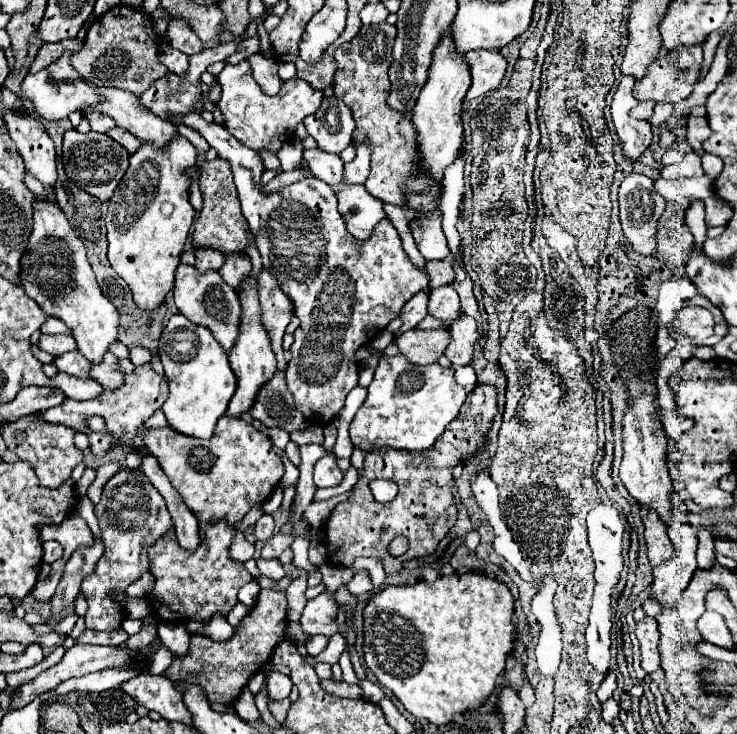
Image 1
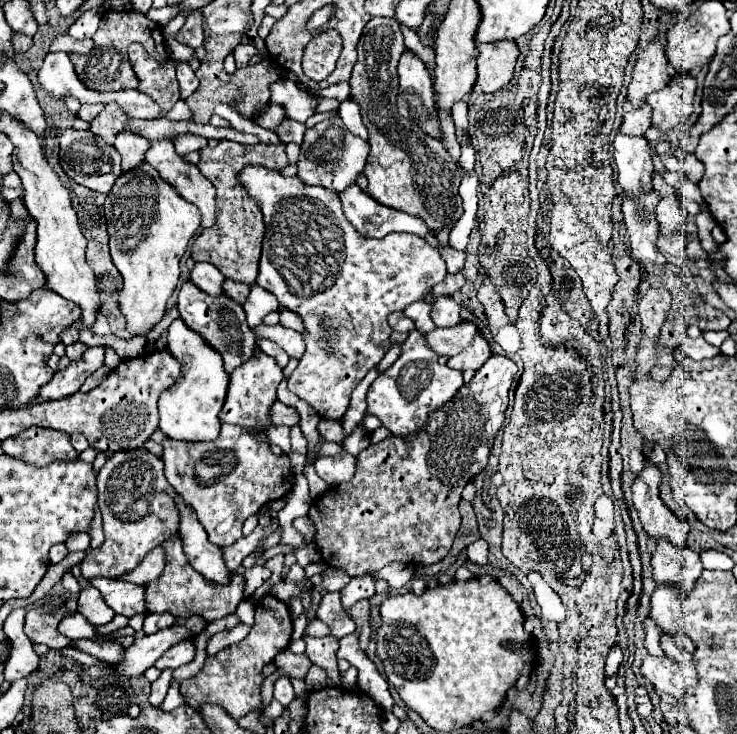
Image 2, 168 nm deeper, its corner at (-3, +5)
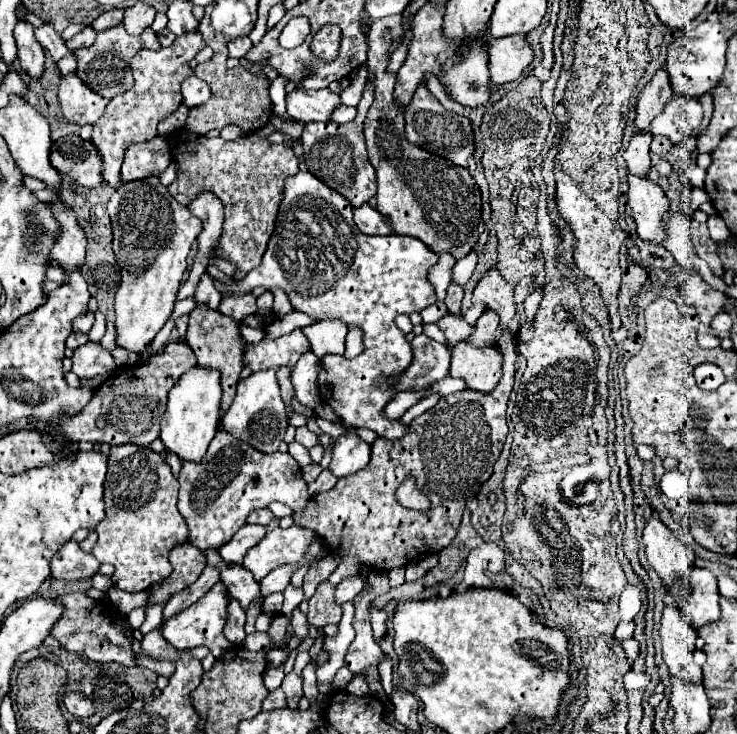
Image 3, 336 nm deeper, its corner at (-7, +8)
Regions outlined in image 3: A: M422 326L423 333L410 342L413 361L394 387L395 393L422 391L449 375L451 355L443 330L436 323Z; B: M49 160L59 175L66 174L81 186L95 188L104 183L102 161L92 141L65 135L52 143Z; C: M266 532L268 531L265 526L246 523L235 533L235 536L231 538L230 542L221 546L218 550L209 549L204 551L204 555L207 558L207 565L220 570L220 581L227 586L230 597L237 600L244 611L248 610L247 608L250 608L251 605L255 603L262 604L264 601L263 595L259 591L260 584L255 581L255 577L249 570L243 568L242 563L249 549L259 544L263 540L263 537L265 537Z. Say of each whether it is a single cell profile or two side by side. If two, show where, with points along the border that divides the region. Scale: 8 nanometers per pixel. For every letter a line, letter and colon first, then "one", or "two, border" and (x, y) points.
A: two, border (422, 333), (440, 341), (445, 346)
B: one
C: two, border (218, 550), (218, 554), (225, 563), (241, 565)

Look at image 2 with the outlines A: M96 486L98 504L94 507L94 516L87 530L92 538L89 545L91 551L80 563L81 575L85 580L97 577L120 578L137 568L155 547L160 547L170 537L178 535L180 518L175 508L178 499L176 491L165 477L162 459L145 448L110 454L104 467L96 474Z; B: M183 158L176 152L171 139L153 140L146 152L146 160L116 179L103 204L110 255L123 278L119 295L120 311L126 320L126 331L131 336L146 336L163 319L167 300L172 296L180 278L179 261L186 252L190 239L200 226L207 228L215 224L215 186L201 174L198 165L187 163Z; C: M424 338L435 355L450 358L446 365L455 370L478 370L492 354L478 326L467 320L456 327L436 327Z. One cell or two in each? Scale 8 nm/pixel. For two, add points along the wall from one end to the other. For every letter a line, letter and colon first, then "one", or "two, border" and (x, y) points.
A: two, border (98, 504), (97, 507), (102, 517), (101, 526), (104, 538), (100, 545), (91, 550)
B: two, border (145, 160), (184, 199), (191, 202), (198, 209), (200, 225)
C: two, border (477, 329), (469, 344), (450, 358)

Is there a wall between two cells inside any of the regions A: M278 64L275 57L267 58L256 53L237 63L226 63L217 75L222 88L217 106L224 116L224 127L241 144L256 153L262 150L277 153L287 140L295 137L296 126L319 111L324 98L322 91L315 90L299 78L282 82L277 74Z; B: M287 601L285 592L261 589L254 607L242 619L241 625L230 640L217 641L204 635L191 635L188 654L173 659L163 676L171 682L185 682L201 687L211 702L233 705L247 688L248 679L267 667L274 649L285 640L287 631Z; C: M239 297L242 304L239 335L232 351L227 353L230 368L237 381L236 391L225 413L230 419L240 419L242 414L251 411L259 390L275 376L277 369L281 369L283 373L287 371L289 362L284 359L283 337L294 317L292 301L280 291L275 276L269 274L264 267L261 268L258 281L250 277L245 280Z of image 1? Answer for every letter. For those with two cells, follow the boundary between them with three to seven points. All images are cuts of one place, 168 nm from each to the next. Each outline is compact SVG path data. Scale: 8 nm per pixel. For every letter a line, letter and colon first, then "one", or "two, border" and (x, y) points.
A: two, border (248, 59), (251, 75), (265, 94), (274, 95), (279, 91), (283, 82)
B: one
C: two, border (257, 281), (260, 320), (269, 338), (269, 344), (275, 356), (277, 368)

